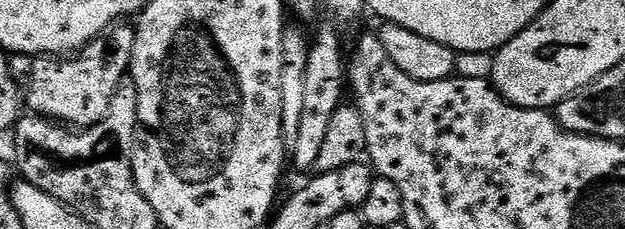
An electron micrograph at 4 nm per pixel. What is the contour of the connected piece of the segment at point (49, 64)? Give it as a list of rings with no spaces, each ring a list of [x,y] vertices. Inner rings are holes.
[[[116,24],[71,56],[33,57],[28,90],[26,86],[27,109],[41,118],[50,118],[72,128],[98,124],[108,115],[120,81],[129,77],[135,39],[135,25]]]

